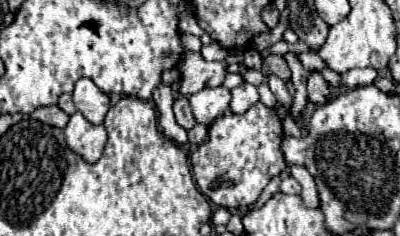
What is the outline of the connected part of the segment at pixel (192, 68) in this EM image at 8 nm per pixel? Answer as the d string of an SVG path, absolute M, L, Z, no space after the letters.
M184 53L180 65L182 83L178 85L178 93L182 97L190 97L196 91L202 91L206 87L220 87L226 75L224 63L218 61L204 61L200 53Z

